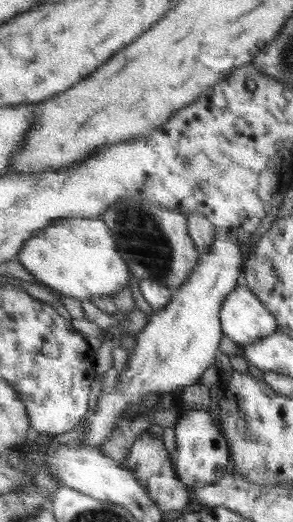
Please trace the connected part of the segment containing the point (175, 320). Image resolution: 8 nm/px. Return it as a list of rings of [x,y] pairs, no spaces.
[[[216,232],[216,236],[185,284],[172,296],[169,304],[153,312],[149,322],[136,334],[138,344],[129,354],[127,367],[117,376],[117,385],[107,395],[101,395],[95,413],[89,417],[81,445],[100,450],[116,430],[116,420],[127,418],[131,406],[141,402],[150,392],[160,395],[176,388],[188,387],[215,362],[221,338],[219,310],[223,300],[237,286],[241,274],[241,250],[238,238],[231,232]]]

